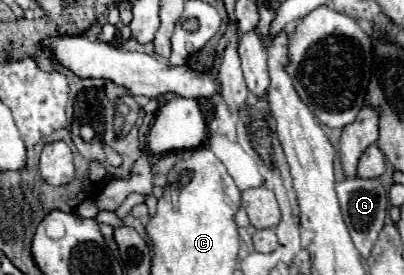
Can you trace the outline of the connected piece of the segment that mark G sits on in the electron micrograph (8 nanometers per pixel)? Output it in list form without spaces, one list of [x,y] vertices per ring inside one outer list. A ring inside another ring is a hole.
[[[344,179],[340,183],[336,183],[336,193],[340,199],[340,207],[342,207],[342,215],[344,215],[344,223],[350,231],[350,237],[356,245],[356,249],[360,251],[360,255],[364,259],[370,257],[370,251],[378,239],[378,233],[384,227],[384,219],[386,219],[386,207],[388,207],[388,195],[380,183],[380,179]]]

